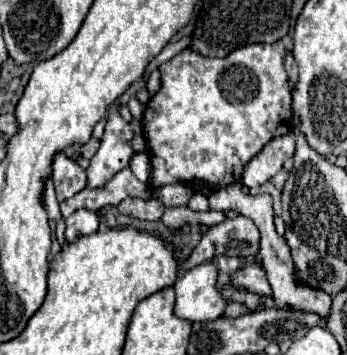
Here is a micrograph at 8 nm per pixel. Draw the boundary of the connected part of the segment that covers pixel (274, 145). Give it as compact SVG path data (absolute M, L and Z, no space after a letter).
M287 132L285 136L273 138L243 170L241 184L247 188L259 188L267 180L271 180L295 154L295 134Z

